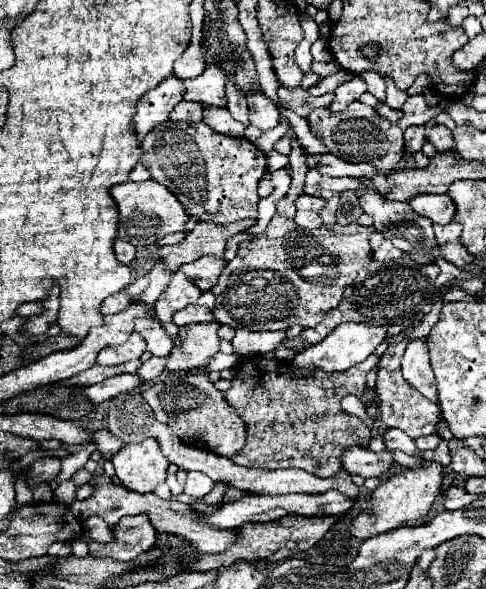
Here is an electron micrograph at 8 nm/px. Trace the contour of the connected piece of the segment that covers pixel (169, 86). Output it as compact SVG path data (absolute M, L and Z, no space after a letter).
M168 77L164 83L160 83L160 87L148 91L140 99L136 107L136 115L132 119L138 141L144 141L144 137L154 127L168 121L172 107L182 99L182 91L184 91L184 81L178 77Z

